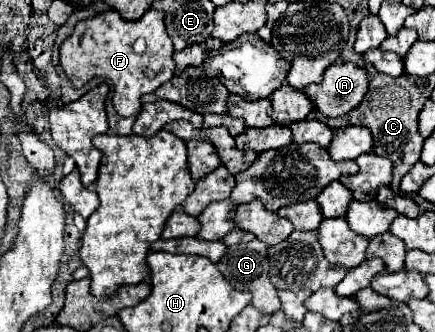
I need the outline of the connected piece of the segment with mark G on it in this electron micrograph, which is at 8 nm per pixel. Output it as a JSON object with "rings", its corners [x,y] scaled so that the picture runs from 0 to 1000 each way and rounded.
{"rings":[[[577,726],[577,732],[549,732],[549,738],[536,738],[522,750],[517,774],[503,786],[503,816],[513,822],[513,834],[540,858],[545,870],[554,877],[572,877],[582,889],[582,925],[595,931],[600,943],[614,943],[614,949],[628,949],[632,937],[646,931],[646,907],[637,895],[637,870],[623,858],[618,846],[618,792],[614,792],[614,738],[605,726]]]}

